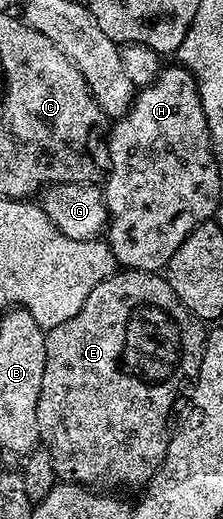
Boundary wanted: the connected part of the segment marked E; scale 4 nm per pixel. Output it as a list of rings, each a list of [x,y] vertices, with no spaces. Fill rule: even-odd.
[[[123,268],[117,269],[116,273],[99,282],[94,292],[86,296],[86,304],[82,304],[82,308],[78,308],[78,312],[70,316],[70,320],[47,331],[44,336],[46,368],[42,372],[42,392],[38,392],[38,432],[43,449],[48,450],[50,460],[54,460],[57,479],[61,482],[77,482],[80,486],[89,488],[116,488],[112,486],[140,488],[147,484],[160,471],[160,465],[166,456],[166,448],[170,448],[174,427],[189,405],[196,377],[202,368],[205,333],[205,323],[195,318],[186,308],[186,304],[182,304],[182,300],[174,296],[174,288],[170,288],[168,279],[163,273]]]

